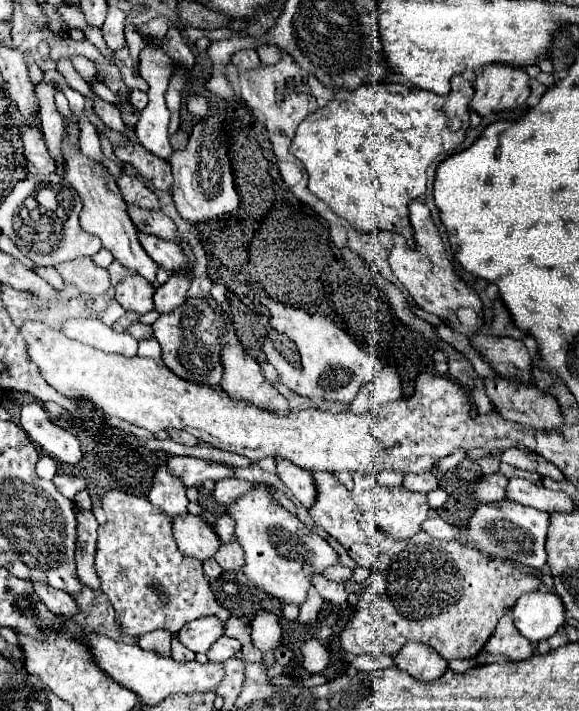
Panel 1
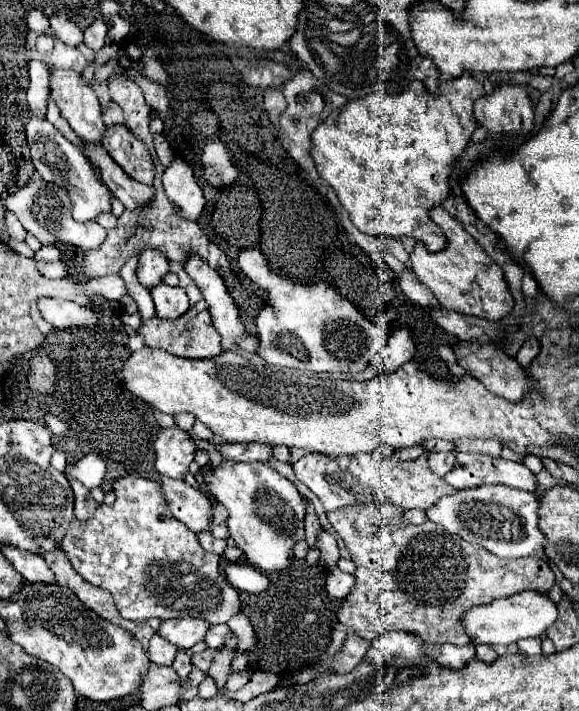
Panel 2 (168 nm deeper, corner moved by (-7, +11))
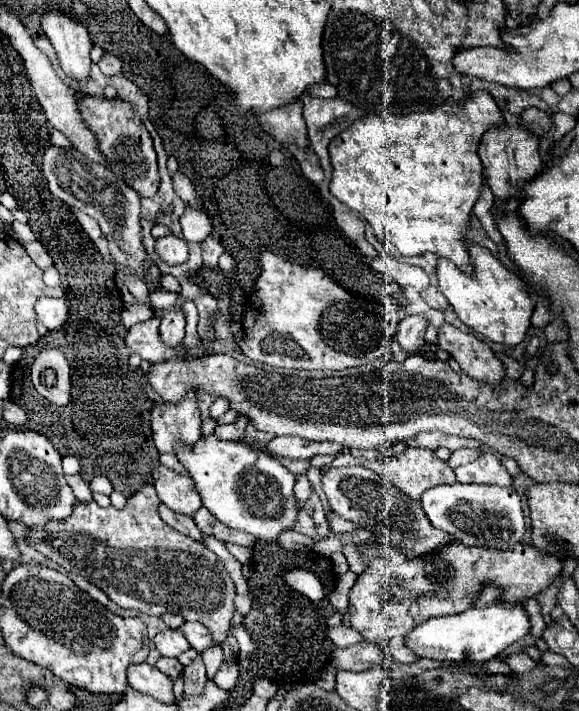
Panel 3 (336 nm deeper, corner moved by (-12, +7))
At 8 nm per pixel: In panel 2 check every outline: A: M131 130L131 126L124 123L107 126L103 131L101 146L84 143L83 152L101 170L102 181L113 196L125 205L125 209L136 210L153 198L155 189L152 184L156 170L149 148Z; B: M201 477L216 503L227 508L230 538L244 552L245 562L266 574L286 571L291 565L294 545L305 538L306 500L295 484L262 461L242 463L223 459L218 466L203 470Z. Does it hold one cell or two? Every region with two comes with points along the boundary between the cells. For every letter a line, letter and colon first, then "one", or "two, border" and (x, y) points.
A: two, border (101, 145), (128, 175), (138, 181), (151, 185)
B: one

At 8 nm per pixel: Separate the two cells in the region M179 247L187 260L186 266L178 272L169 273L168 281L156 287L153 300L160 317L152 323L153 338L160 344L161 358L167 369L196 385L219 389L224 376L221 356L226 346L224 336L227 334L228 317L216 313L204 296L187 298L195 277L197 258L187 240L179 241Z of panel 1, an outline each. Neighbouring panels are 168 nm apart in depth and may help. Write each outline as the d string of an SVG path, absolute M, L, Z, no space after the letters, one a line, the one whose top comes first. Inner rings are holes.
M187 240L179 241L179 247L182 248L185 260L187 260L186 266L178 272L169 273L168 281L156 287L153 300L155 311L160 312L160 314L168 314L173 308L184 303L195 277L196 254L193 253Z
M204 296L190 297L168 314L160 314L152 323L153 338L160 344L161 358L165 367L181 379L196 385L221 388L224 376L222 351L225 349L228 317L221 316L211 307Z

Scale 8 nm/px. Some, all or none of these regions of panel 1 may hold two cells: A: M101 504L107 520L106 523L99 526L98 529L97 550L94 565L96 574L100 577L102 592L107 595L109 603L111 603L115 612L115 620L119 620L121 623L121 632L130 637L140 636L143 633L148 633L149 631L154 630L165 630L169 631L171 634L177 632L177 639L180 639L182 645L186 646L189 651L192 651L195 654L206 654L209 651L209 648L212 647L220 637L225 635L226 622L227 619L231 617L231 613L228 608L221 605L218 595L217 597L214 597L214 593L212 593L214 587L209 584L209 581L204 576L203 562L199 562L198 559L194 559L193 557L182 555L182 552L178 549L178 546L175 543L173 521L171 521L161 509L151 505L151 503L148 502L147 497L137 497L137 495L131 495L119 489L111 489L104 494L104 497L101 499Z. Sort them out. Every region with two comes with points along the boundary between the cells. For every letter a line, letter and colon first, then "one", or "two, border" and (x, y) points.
A: two, border (225, 623), (214, 614), (202, 615), (187, 622), (179, 632)

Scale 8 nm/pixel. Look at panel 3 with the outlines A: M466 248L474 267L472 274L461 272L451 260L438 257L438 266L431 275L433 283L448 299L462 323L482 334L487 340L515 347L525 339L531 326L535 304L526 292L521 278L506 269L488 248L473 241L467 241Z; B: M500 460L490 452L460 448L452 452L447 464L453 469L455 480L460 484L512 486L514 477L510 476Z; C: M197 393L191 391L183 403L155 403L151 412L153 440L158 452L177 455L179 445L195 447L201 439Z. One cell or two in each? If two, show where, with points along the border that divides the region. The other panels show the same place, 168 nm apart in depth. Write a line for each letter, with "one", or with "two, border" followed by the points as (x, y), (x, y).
A: one
B: two, border (481, 452), (471, 461), (453, 469)
C: one

